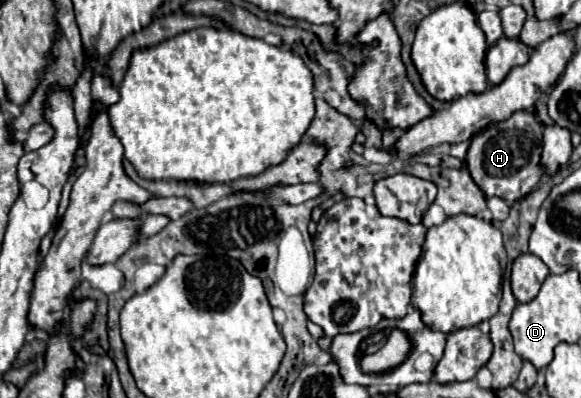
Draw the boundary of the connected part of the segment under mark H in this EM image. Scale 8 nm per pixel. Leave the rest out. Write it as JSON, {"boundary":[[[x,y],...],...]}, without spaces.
{"boundary":[[[516,111],[510,119],[492,123],[472,137],[466,167],[486,197],[496,195],[512,205],[536,189],[540,177],[544,175],[544,165],[540,161],[542,129],[544,125],[532,113]]]}

